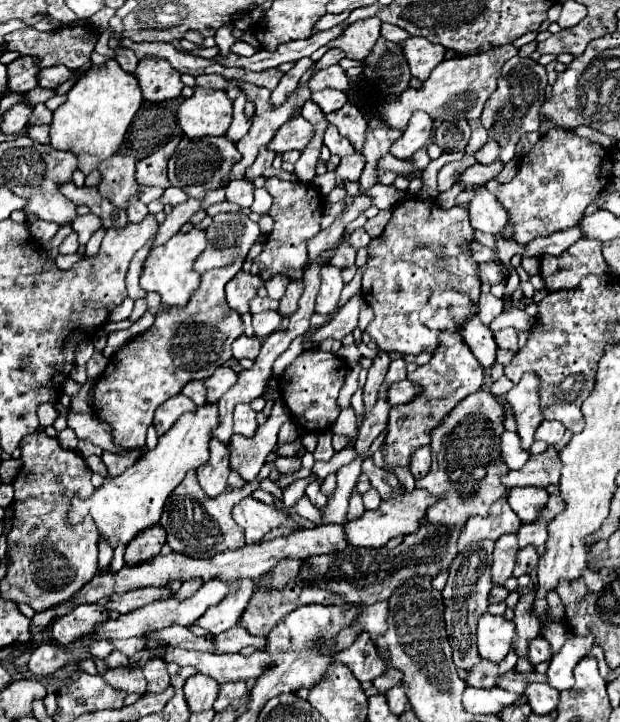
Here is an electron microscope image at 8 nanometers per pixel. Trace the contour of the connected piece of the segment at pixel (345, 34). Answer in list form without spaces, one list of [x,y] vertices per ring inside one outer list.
[[[368,17],[346,25],[334,41],[315,51],[311,59],[317,62],[328,49],[339,48],[346,53],[348,59],[362,61],[370,53],[370,47],[374,47],[374,43],[380,37],[380,23],[382,21],[378,17]]]

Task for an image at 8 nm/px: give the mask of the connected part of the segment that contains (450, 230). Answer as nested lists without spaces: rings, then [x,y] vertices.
[[[410,197],[392,209],[392,219],[380,237],[368,243],[368,261],[362,275],[362,297],[374,309],[374,321],[366,327],[372,341],[384,351],[398,351],[402,355],[418,355],[422,351],[434,353],[438,345],[438,333],[430,331],[418,321],[420,307],[426,305],[434,289],[452,289],[458,293],[468,293],[474,301],[480,297],[478,263],[468,251],[468,241],[474,239],[474,229],[470,227],[466,207],[454,205],[452,209],[442,209],[434,201],[422,201]]]

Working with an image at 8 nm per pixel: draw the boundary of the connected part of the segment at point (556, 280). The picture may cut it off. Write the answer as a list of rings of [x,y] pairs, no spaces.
[[[580,239],[574,247],[568,247],[562,255],[542,255],[540,275],[544,277],[548,291],[574,289],[586,275],[604,273],[602,243],[596,239]]]

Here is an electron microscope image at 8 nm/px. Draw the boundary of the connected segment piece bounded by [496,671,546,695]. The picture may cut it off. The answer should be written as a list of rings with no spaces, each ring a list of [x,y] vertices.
[[[508,671],[506,675],[502,675],[498,679],[498,687],[506,689],[506,691],[512,691],[512,693],[518,693],[522,695],[526,685],[528,683],[534,683],[534,681],[540,681],[540,683],[546,683],[546,677],[538,671],[532,671],[532,673],[516,673],[516,671]]]

